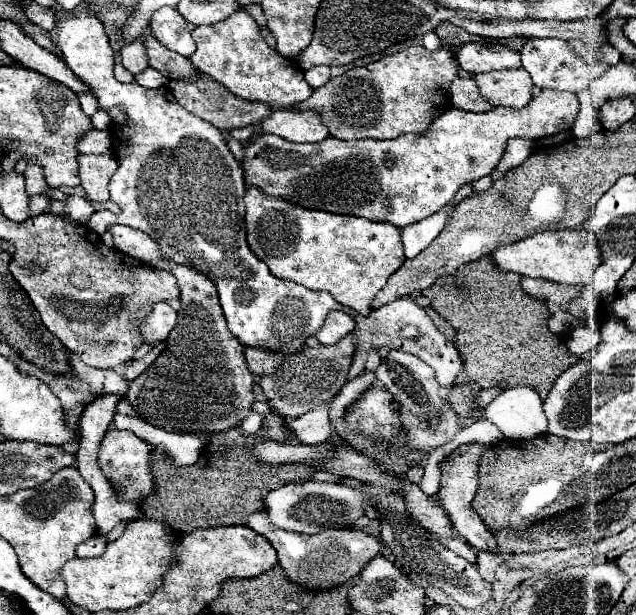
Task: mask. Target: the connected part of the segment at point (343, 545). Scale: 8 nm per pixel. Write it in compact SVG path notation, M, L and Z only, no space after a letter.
M265 511L251 513L245 525L269 539L279 555L279 565L285 569L287 577L297 585L309 585L309 591L325 591L347 583L351 577L359 575L367 561L379 555L381 549L381 543L375 537L355 529L327 529L315 535L285 531L271 525Z

